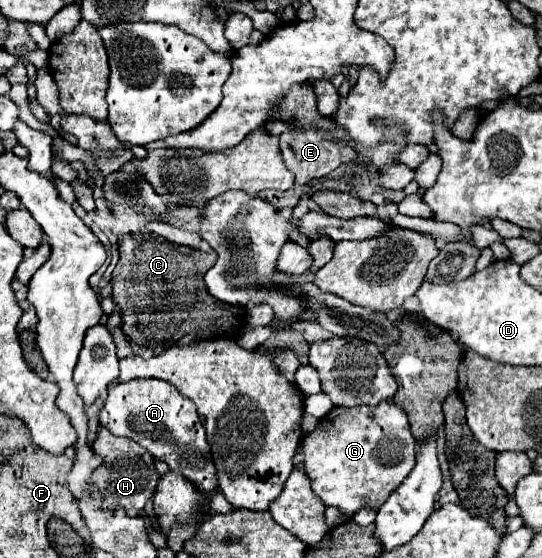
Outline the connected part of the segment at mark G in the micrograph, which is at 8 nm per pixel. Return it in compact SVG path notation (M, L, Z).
M386 400L378 406L354 406L354 408L332 408L318 424L312 434L302 438L300 450L294 456L294 466L304 470L312 480L312 490L326 506L336 506L348 518L360 508L378 510L390 492L394 492L408 472L414 468L416 440L412 436L408 416L394 402Z

